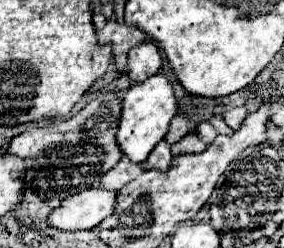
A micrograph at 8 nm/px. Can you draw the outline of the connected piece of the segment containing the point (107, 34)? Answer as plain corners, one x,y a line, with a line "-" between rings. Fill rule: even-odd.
114,18
108,20
108,24
98,32
98,44
100,46
104,46
104,44
112,46
112,56
114,56
114,64
116,64
118,76
124,74
128,50
138,46
138,44
142,44
144,40
146,40
146,36
138,28
120,24

